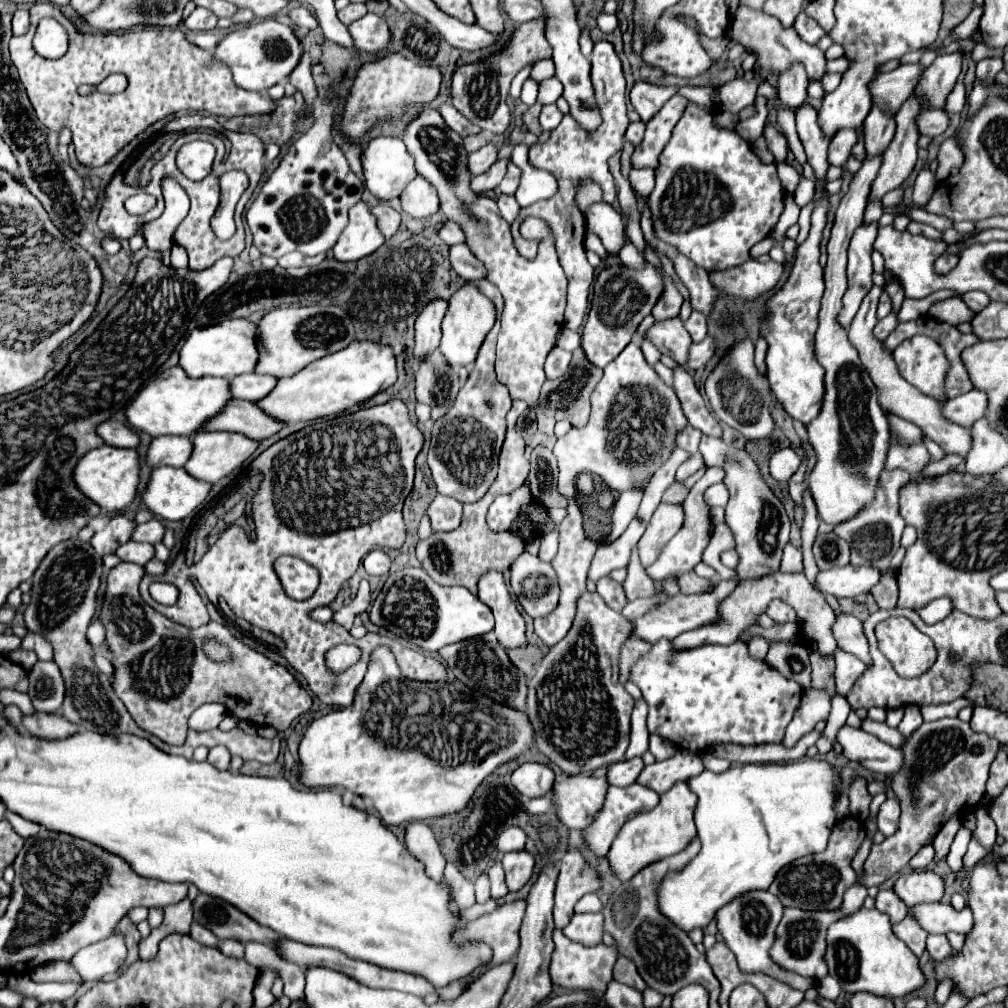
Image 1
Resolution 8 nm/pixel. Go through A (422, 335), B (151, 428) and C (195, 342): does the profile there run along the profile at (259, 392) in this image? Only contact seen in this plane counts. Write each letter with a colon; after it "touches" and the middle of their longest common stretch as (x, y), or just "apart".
A: apart
B: touches (229, 389)
C: touches (241, 373)

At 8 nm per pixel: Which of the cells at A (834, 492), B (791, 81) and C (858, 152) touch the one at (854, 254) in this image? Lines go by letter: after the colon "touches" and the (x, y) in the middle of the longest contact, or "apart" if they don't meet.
A: touches (846, 279)
B: apart
C: apart

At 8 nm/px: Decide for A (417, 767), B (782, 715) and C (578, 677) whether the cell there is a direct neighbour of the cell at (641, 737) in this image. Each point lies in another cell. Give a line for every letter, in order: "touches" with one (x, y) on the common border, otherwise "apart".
A: apart
B: touches (647, 714)
C: touches (630, 728)

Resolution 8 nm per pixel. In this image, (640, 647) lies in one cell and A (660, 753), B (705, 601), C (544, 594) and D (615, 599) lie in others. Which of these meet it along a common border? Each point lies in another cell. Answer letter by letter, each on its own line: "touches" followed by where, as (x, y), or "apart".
A: apart
B: touches (643, 639)
C: apart
D: apart

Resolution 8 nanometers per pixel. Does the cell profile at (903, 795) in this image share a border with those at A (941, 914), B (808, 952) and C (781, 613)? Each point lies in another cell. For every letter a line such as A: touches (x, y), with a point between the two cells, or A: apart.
A: apart
B: touches (861, 884)
C: apart

